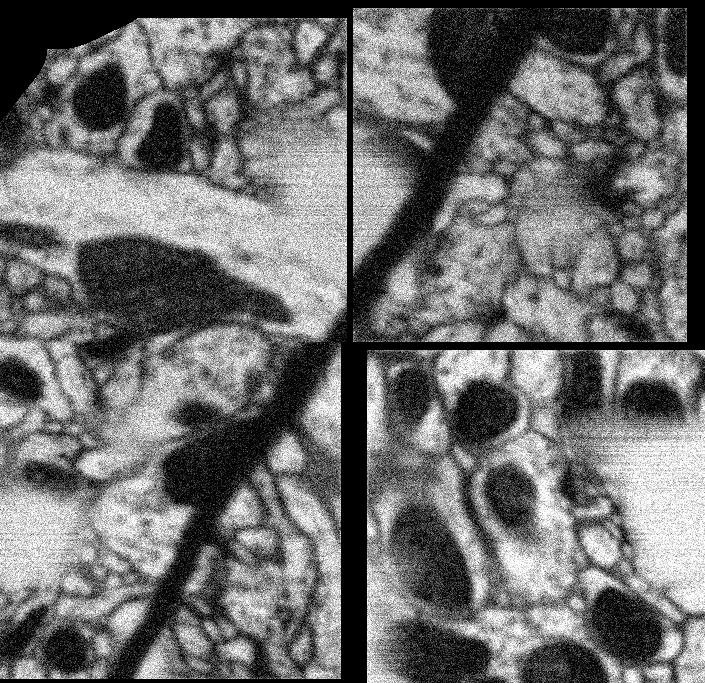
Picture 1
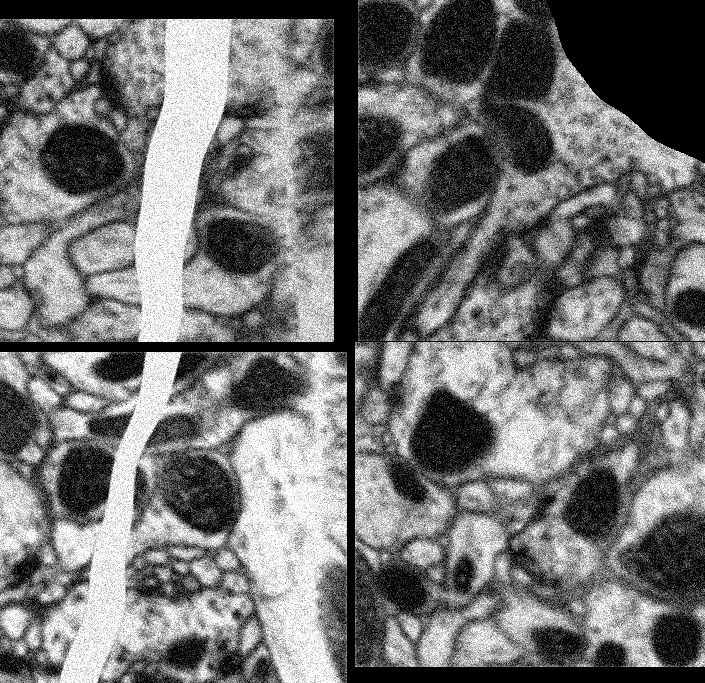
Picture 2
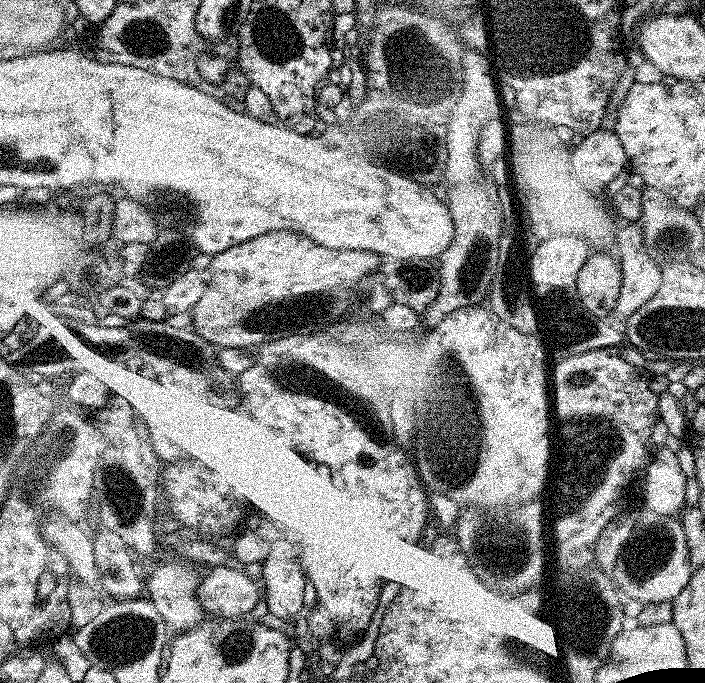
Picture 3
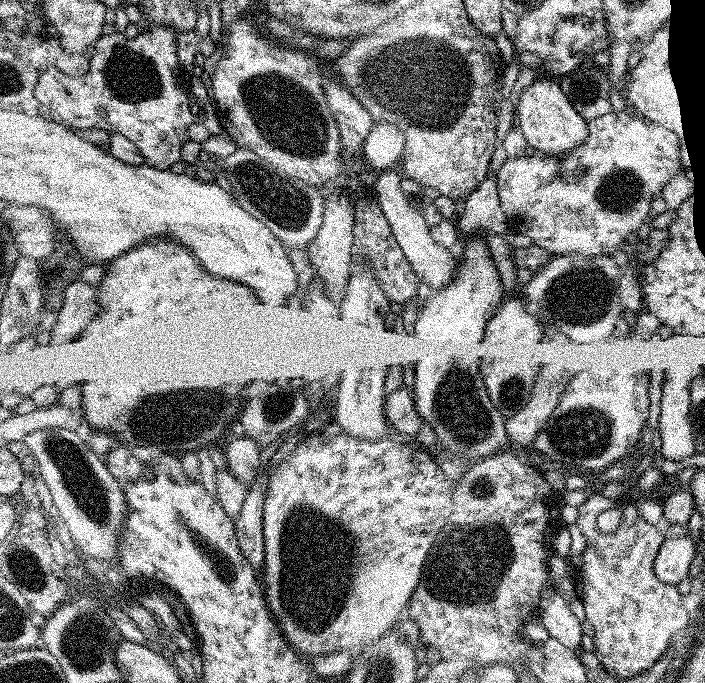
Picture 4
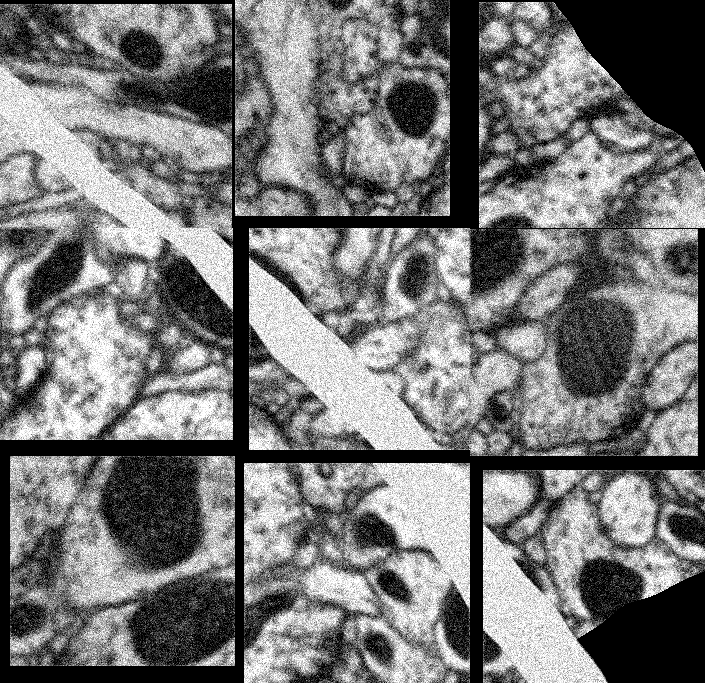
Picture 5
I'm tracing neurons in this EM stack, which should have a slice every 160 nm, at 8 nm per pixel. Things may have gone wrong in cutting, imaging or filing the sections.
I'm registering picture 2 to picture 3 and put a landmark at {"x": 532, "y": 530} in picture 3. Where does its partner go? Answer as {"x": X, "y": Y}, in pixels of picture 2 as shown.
{"x": 458, "y": 154}

